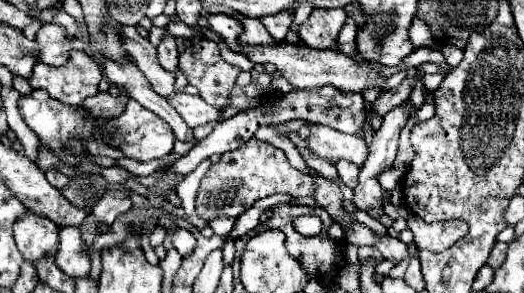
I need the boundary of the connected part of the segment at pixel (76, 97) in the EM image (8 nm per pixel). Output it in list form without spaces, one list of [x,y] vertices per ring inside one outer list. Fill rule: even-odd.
[[[72,51],[70,61],[62,67],[50,67],[38,63],[28,83],[32,89],[44,89],[50,97],[68,103],[82,105],[86,97],[98,93],[98,83],[104,77],[102,65],[84,51]]]

